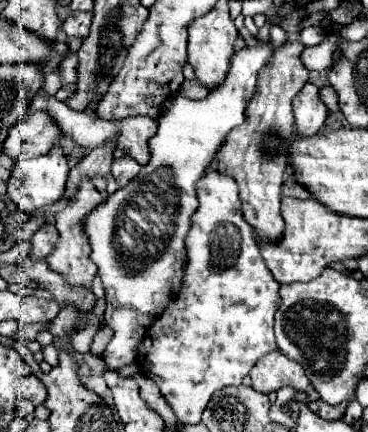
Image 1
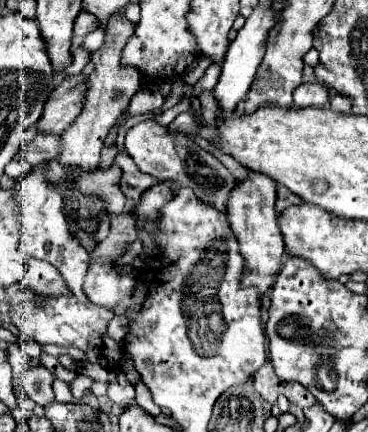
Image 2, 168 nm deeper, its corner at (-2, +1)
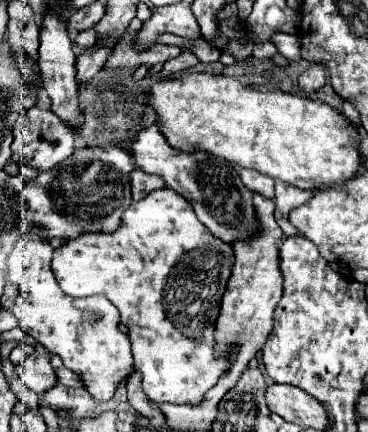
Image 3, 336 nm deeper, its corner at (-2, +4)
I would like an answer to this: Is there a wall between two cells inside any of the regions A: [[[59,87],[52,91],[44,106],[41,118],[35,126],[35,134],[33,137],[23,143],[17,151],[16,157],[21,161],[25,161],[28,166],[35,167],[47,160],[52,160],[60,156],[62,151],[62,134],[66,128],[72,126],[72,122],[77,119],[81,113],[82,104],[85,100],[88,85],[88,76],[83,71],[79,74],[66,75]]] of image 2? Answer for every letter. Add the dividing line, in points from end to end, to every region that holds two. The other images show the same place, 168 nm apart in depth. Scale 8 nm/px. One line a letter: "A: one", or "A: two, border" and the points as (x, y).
A: two, border (35, 133), (50, 132), (53, 135), (61, 135)

